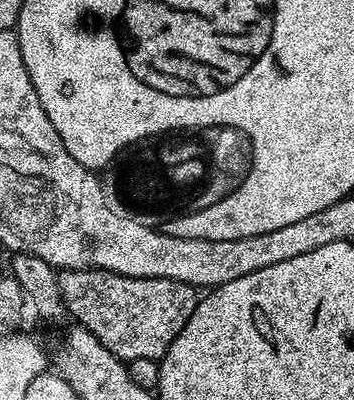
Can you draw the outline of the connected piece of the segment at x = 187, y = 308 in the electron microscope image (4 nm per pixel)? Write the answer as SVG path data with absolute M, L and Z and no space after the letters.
M98 268L64 269L59 275L59 291L63 293L65 311L74 316L80 327L86 328L111 354L126 362L135 358L151 358L160 361L166 350L175 342L179 330L187 326L191 314L195 314L195 306L199 299L198 289L192 284L175 282L171 278L131 278L123 274L115 274Z

